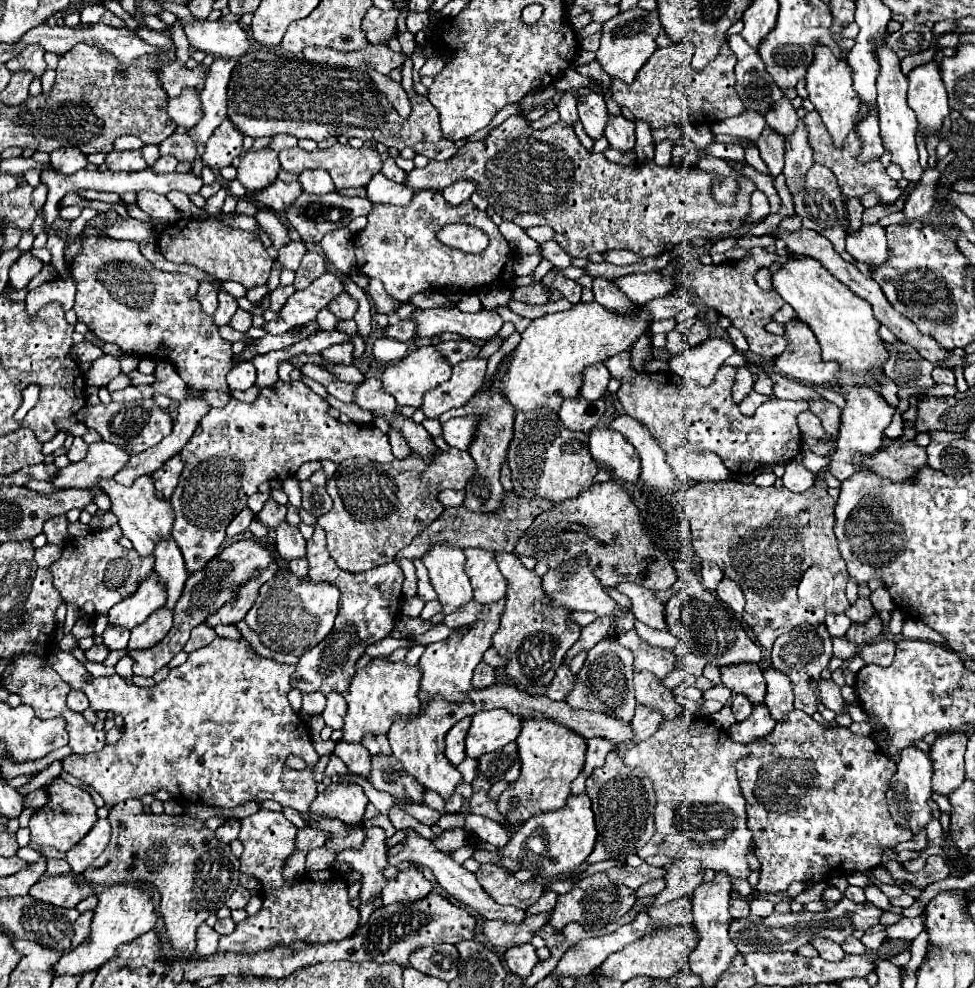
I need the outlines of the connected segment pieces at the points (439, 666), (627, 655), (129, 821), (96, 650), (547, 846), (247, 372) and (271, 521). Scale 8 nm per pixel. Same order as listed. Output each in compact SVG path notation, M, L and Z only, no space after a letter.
M500 599L498 603L490 603L490 605L486 605L484 613L480 615L480 619L470 629L464 629L460 633L452 633L444 641L426 645L426 651L418 661L418 667L422 671L418 699L422 701L422 707L428 705L436 695L440 695L444 701L454 703L454 705L458 705L466 699L468 691L472 689L472 685L470 685L472 671L482 661L484 651L492 645L492 635L498 629L502 607L504 607L504 599Z
M606 637L602 643L592 647L588 651L586 663L582 671L576 675L576 685L574 691L566 697L566 703L574 709L588 709L588 711L598 711L604 715L614 715L620 721L630 721L634 717L634 689L632 689L632 653L618 645L616 639Z
M126 799L126 801L122 801L122 803L118 803L118 805L114 805L112 809L110 809L110 815L108 815L108 821L110 821L110 825L112 825L112 837L110 837L110 843L108 843L108 847L104 849L104 853L82 873L84 875L84 879L88 881L88 883L94 883L94 885L98 885L98 887L112 887L112 885L120 885L120 883L148 883L148 885L152 885L158 893L160 893L160 915L162 915L162 921L164 921L164 933L166 933L166 937L168 937L168 945L170 945L170 953L178 953L178 957L184 957L184 959L188 959L188 957L192 957L194 955L194 951L196 951L196 943L194 943L194 935L196 935L196 929L198 929L198 925L202 925L210 915L214 915L220 907L224 907L224 903L226 903L226 899L232 895L232 891L238 887L238 869L240 869L240 861L232 855L232 851L230 851L230 845L224 845L224 843L218 843L218 839L216 839L216 835L214 835L214 831L210 831L210 829L206 829L206 825L204 825L204 821L200 821L200 819L190 819L190 817L184 817L184 815L154 815L154 813L146 813L144 811L144 807L142 807L142 801L140 799Z
M94 645L94 647L90 647L88 651L84 651L84 655L86 655L86 659L92 661L92 663L102 663L102 661L108 657L108 651L106 651L104 645Z
M586 793L582 795L570 795L564 809L558 811L546 811L542 815L536 815L534 819L528 819L512 837L510 843L498 849L493 845L480 840L472 839L475 849L496 851L502 857L508 857L520 865L520 869L532 871L534 879L540 883L548 883L558 879L560 875L574 873L580 869L580 865L588 859L592 853L596 841L596 825L594 825L594 813L590 809L590 799Z
M240 361L228 373L228 387L230 387L230 391L232 389L242 389L244 391L244 389L250 389L254 385L254 379L256 379L254 365L250 365L246 361Z
M268 499L268 501L266 501L266 505L262 507L262 511L258 513L258 519L260 519L266 527L276 529L280 523L284 523L284 521L286 521L286 511L288 511L288 507L286 507L286 505L280 505L280 503L276 503L276 501Z

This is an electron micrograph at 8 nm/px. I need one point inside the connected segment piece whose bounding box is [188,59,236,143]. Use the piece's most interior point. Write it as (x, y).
(213, 97)

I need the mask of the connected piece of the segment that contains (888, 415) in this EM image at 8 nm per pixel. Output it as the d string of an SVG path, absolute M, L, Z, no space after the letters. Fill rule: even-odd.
M852 387L850 391L846 391L844 397L846 397L846 407L842 409L842 425L840 425L840 435L838 435L838 441L836 441L836 453L832 455L832 459L852 463L856 469L862 471L862 469L868 469L868 467L856 463L854 455L872 457L874 453L878 453L882 449L884 429L890 425L894 409L874 389Z

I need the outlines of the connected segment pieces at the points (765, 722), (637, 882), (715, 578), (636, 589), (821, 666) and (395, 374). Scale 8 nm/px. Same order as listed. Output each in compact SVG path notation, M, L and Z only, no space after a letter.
M762 703L762 707L754 707L752 715L746 721L734 723L728 729L728 735L736 743L752 743L756 739L770 735L774 727L776 727L776 723L774 723L774 719L770 719L770 713L766 711L766 705Z
M642 863L640 867L630 867L630 865L624 865L624 867L612 867L606 871L606 875L610 877L612 883L618 883L618 885L626 885L630 889L638 889L640 885L644 885L646 881L650 879L656 879L656 877L664 877L664 869L660 867L652 867L648 863Z
M704 561L702 563L702 569L700 569L700 577L702 577L702 585L708 589L708 591L714 591L716 585L722 581L722 571L710 563L710 561Z
M618 583L614 585L620 593L628 595L632 601L632 609L638 621L644 621L652 629L666 629L664 623L664 603L654 597L654 591L634 585L634 583Z
M824 625L818 627L798 627L796 631L784 633L776 639L772 649L772 667L782 671L790 677L792 689L794 689L794 707L802 709L804 713L812 715L818 705L818 681L820 673L828 667L828 661L832 657L832 639Z
M428 345L428 347L418 347L412 353L408 353L404 359L386 365L380 379L382 379L382 389L390 393L398 405L412 405L418 409L422 405L424 393L448 381L450 375L452 375L452 365L432 345Z

